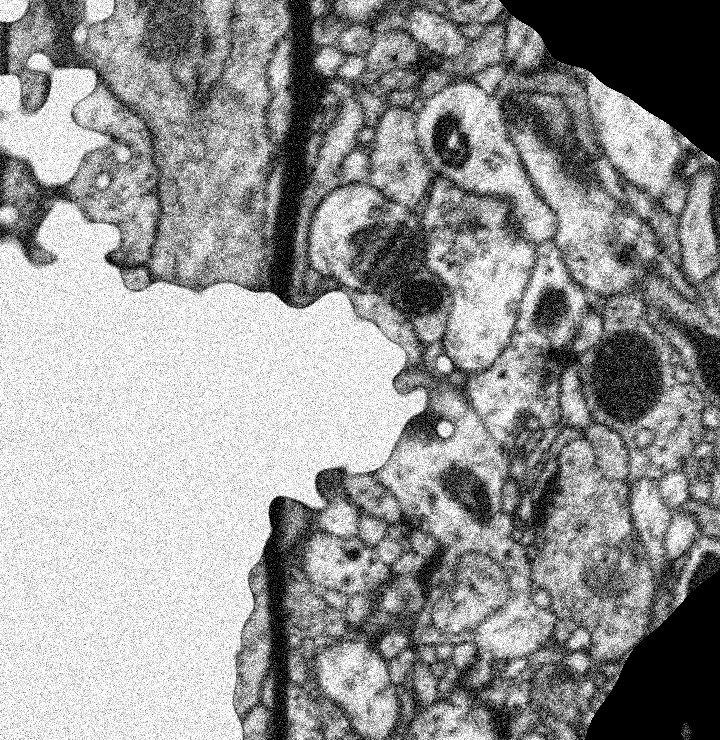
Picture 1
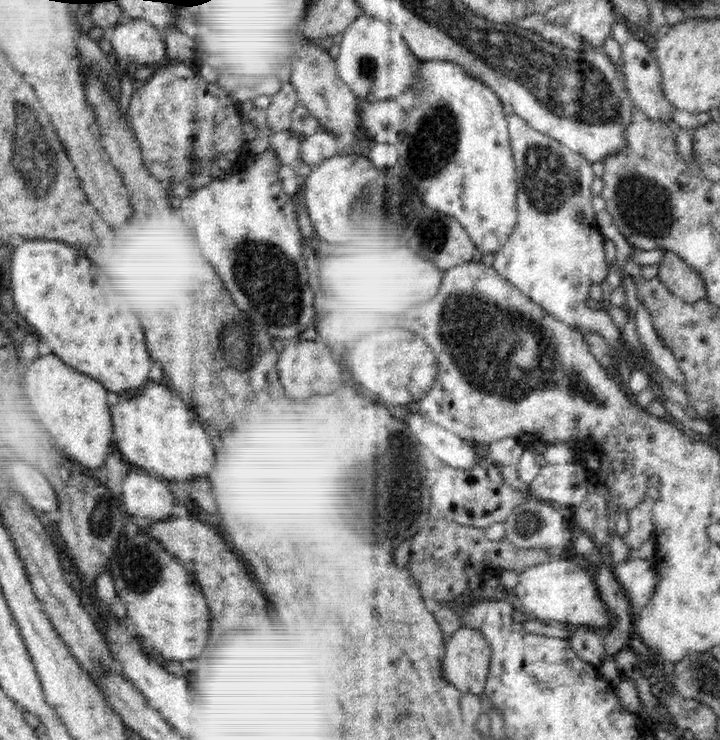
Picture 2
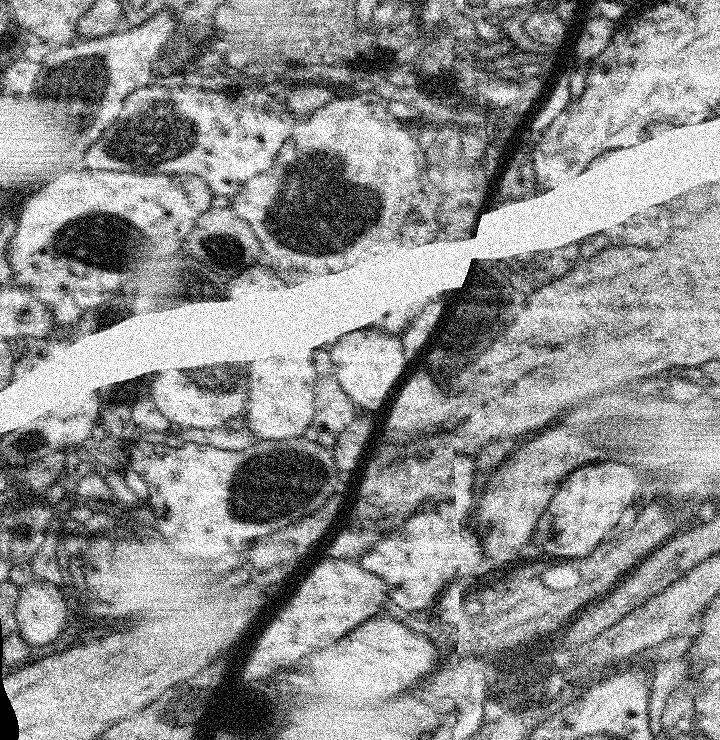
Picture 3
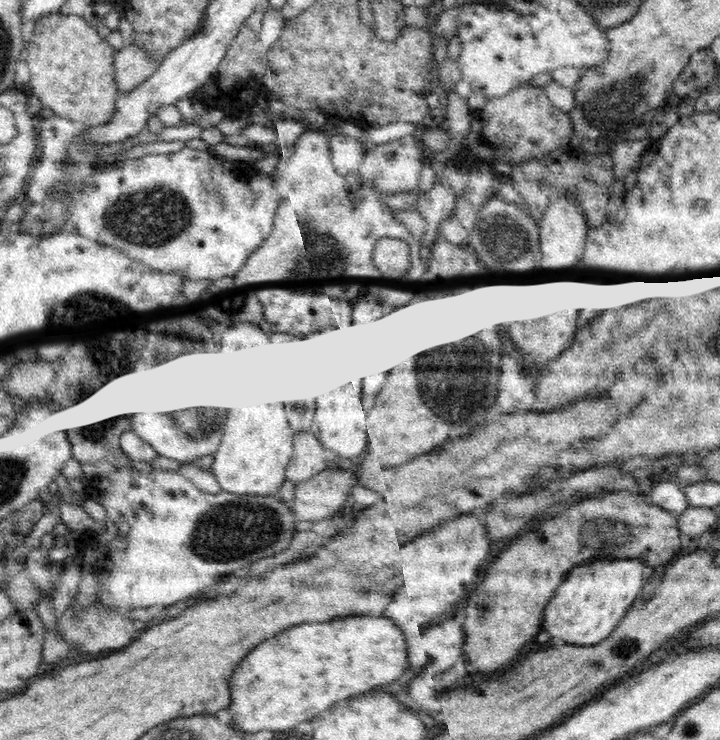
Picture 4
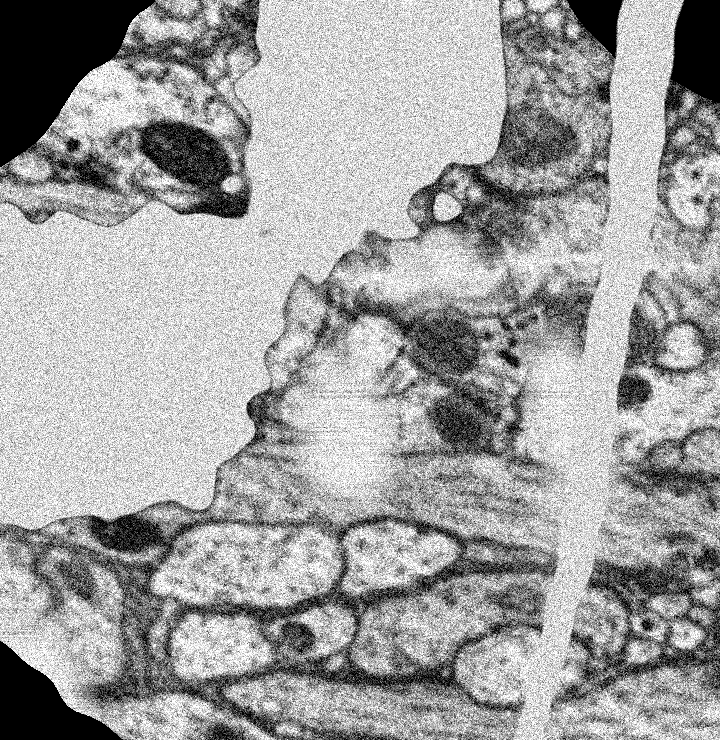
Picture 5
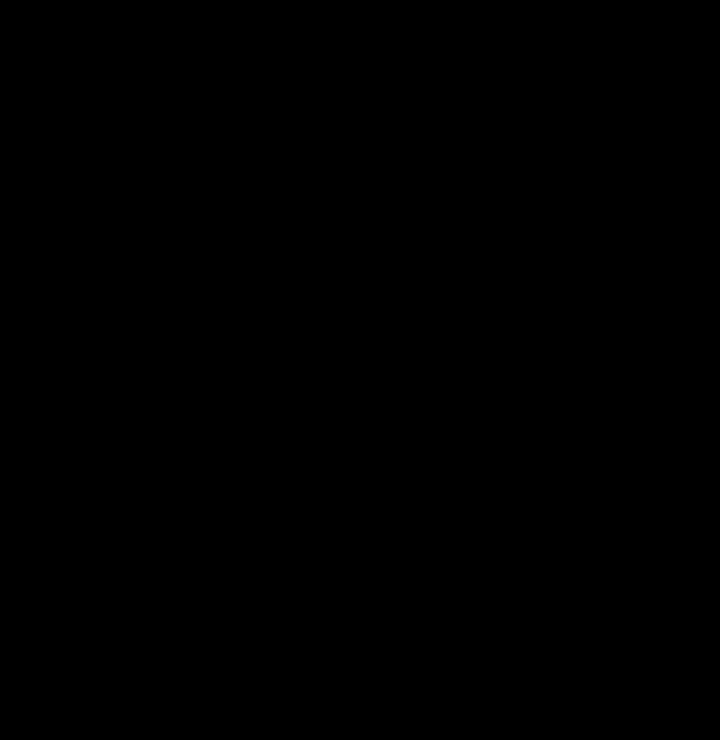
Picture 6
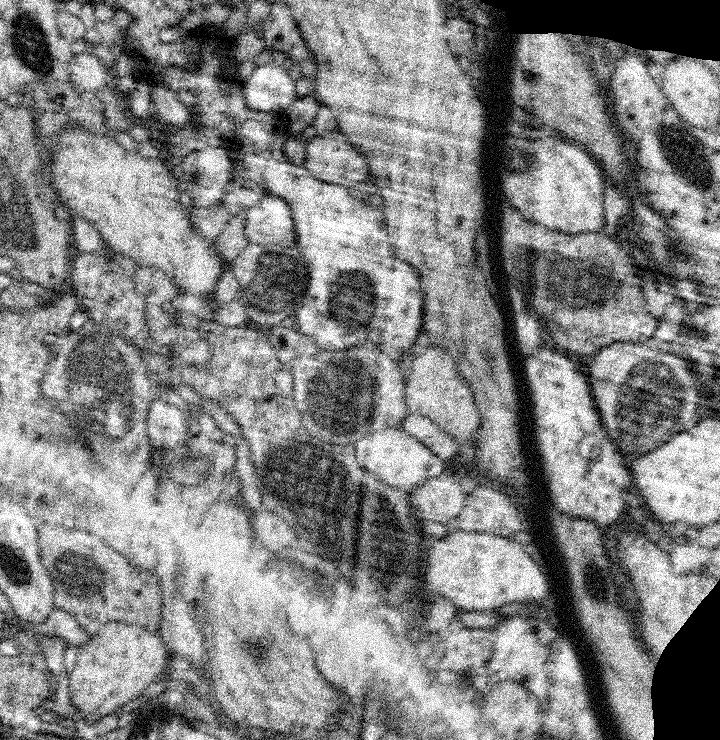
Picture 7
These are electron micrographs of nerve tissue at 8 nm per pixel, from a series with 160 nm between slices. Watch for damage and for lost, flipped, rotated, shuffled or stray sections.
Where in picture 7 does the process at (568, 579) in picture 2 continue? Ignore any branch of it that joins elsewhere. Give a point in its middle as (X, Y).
(268, 221)

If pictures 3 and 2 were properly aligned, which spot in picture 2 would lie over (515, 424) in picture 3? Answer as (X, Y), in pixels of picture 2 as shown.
(253, 540)

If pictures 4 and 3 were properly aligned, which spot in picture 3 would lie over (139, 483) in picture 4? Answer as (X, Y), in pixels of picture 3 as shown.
(158, 454)

